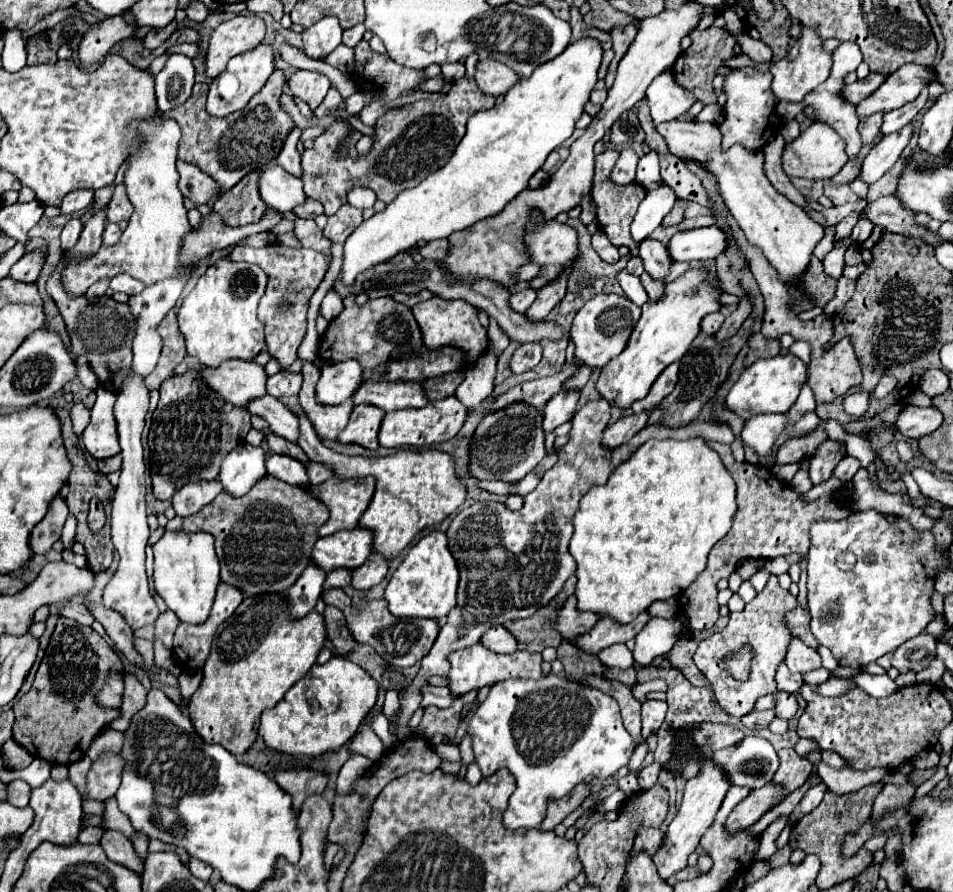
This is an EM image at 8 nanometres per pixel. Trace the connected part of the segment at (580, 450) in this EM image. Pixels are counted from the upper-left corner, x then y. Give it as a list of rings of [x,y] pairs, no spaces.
[[[603,398],[601,400],[595,400],[595,402],[587,402],[585,406],[581,406],[581,410],[577,410],[577,414],[571,420],[571,424],[573,424],[573,428],[569,432],[571,440],[559,450],[557,464],[543,474],[539,486],[525,496],[525,504],[523,504],[521,510],[509,512],[505,508],[505,504],[499,504],[499,502],[479,502],[479,504],[473,504],[469,508],[463,508],[455,516],[455,520],[451,522],[451,526],[447,530],[449,550],[453,552],[453,558],[457,560],[459,576],[461,576],[461,580],[459,580],[459,592],[457,592],[457,606],[447,614],[447,624],[439,630],[437,640],[435,640],[431,652],[421,660],[421,670],[419,670],[417,678],[401,692],[401,712],[397,714],[397,728],[401,728],[401,732],[397,734],[397,738],[403,740],[405,736],[409,736],[407,722],[411,718],[411,714],[421,704],[421,698],[417,696],[417,688],[421,688],[421,684],[427,684],[427,676],[429,674],[445,676],[445,672],[449,670],[449,662],[447,662],[449,652],[455,652],[459,648],[467,648],[471,644],[477,644],[479,638],[481,638],[481,634],[487,632],[489,628],[497,626],[497,624],[503,624],[507,620],[517,620],[517,618],[529,618],[529,616],[533,616],[535,614],[535,590],[537,590],[537,610],[539,610],[539,608],[543,608],[563,588],[565,580],[569,576],[573,576],[573,572],[575,572],[575,560],[573,560],[573,556],[567,550],[569,540],[571,540],[571,534],[573,534],[573,522],[571,522],[571,518],[577,512],[579,500],[589,492],[591,486],[605,484],[609,480],[609,476],[613,474],[613,470],[619,464],[623,464],[625,460],[629,460],[629,456],[633,454],[633,450],[637,450],[647,440],[663,440],[668,438],[687,440],[697,436],[707,438],[707,440],[715,440],[715,442],[721,442],[721,444],[731,444],[735,440],[733,430],[729,426],[725,426],[725,424],[693,422],[683,427],[667,427],[661,424],[655,424],[643,428],[629,444],[623,444],[621,448],[609,452],[609,450],[601,448],[601,436],[603,436],[603,430],[607,426],[607,422],[609,422],[609,412],[611,412],[611,406]]]

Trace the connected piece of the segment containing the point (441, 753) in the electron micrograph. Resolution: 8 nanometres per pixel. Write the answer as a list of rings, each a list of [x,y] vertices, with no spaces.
[[[441,743],[438,745],[433,745],[433,750],[441,759],[447,759],[449,761],[462,764],[458,746]]]

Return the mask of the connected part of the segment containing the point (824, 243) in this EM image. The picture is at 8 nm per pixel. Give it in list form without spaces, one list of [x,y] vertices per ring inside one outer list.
[[[835,226],[826,228],[825,237],[823,237],[813,251],[813,255],[820,261],[823,261],[826,255],[834,248],[835,229]]]

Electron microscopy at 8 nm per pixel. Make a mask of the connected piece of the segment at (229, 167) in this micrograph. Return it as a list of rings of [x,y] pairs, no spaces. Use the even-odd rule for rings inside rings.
[[[275,70],[265,88],[253,98],[243,110],[229,114],[227,118],[213,118],[205,112],[205,96],[207,96],[207,84],[195,84],[191,98],[181,104],[179,108],[173,108],[165,112],[165,118],[177,120],[181,126],[181,142],[179,142],[179,160],[199,166],[205,174],[213,176],[213,180],[219,182],[223,188],[221,192],[233,188],[245,174],[263,168],[265,164],[273,162],[277,154],[283,148],[283,142],[287,134],[295,128],[291,116],[281,108],[281,88],[285,84],[285,76],[281,70]]]

